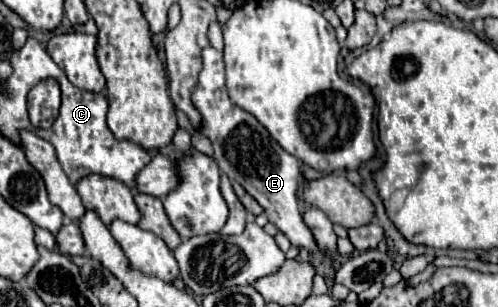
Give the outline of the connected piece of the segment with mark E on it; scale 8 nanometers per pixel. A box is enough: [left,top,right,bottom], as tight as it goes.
[193,46,319,254]

